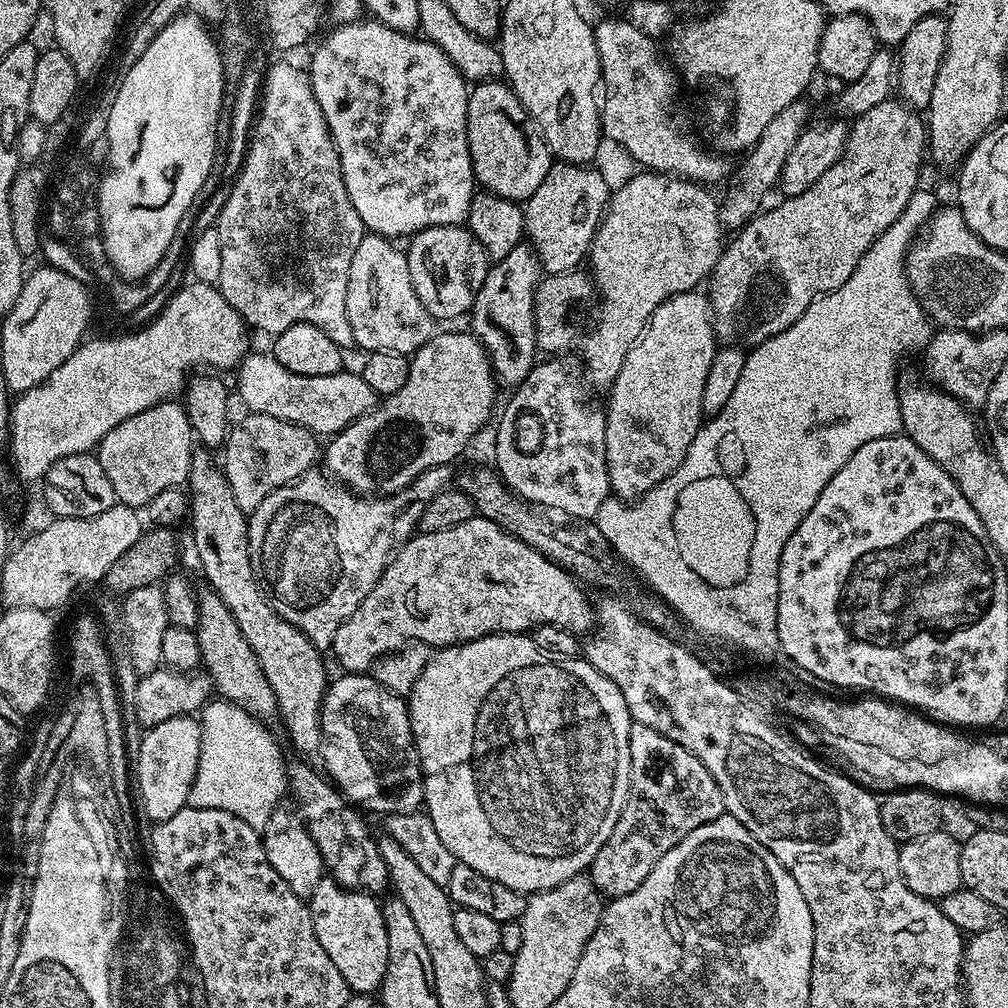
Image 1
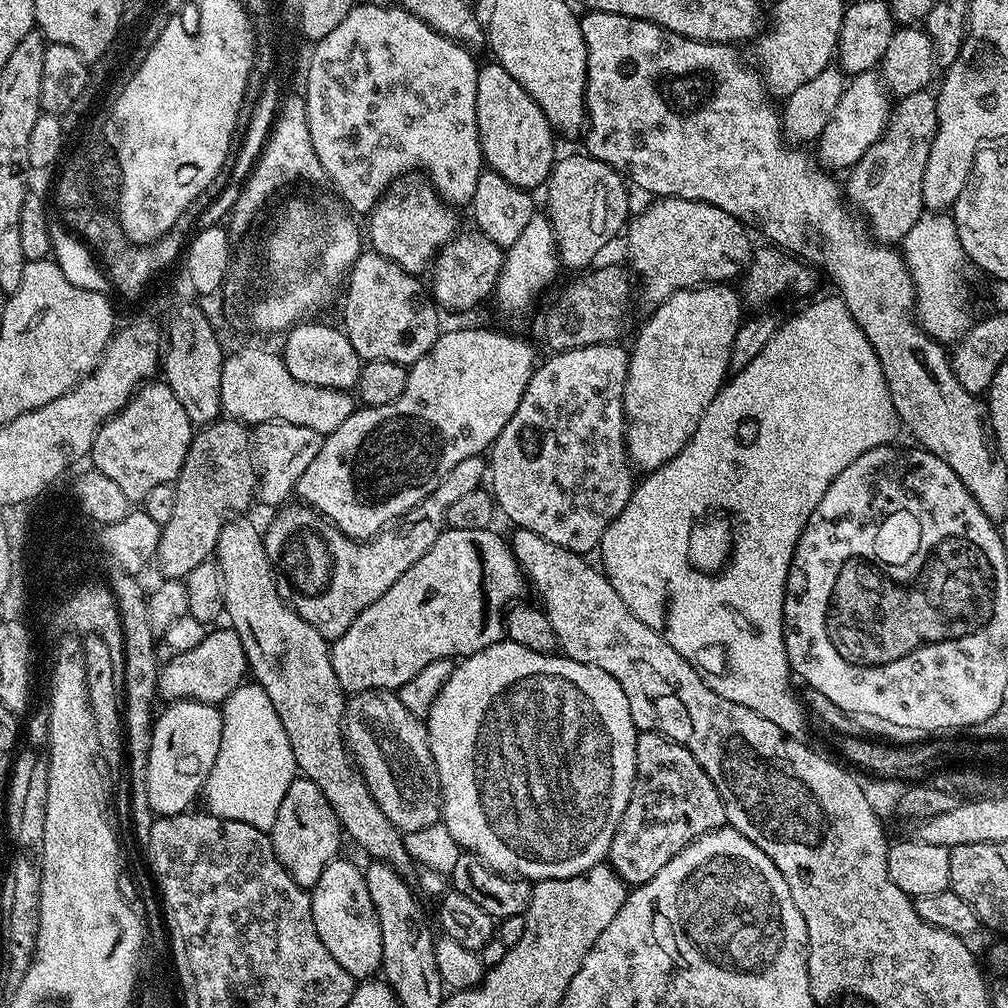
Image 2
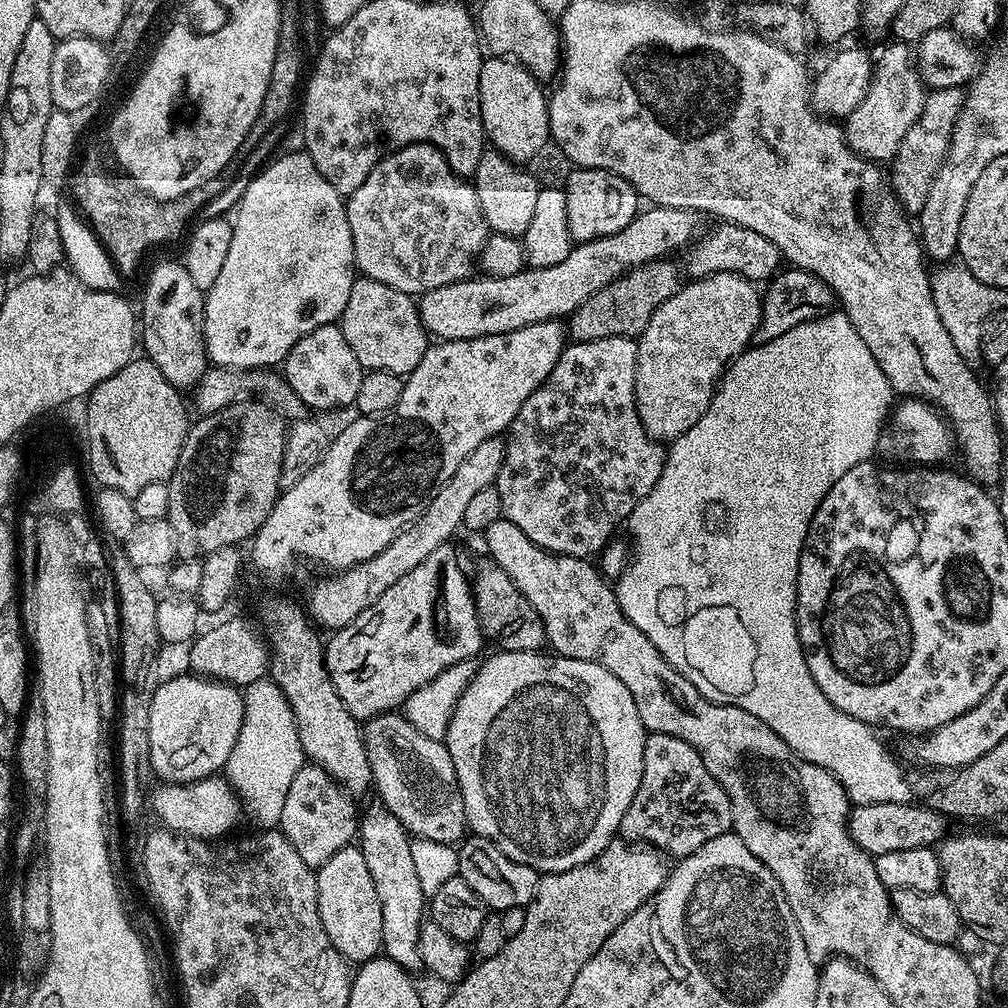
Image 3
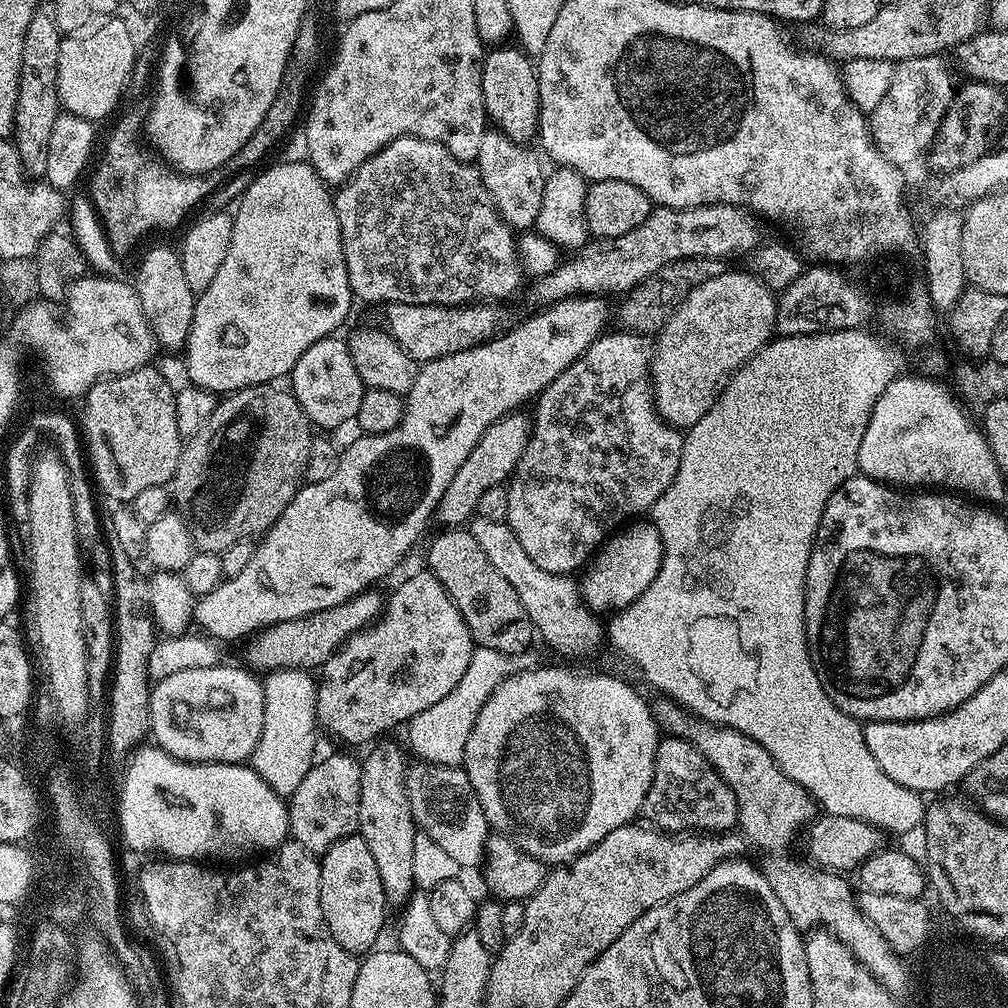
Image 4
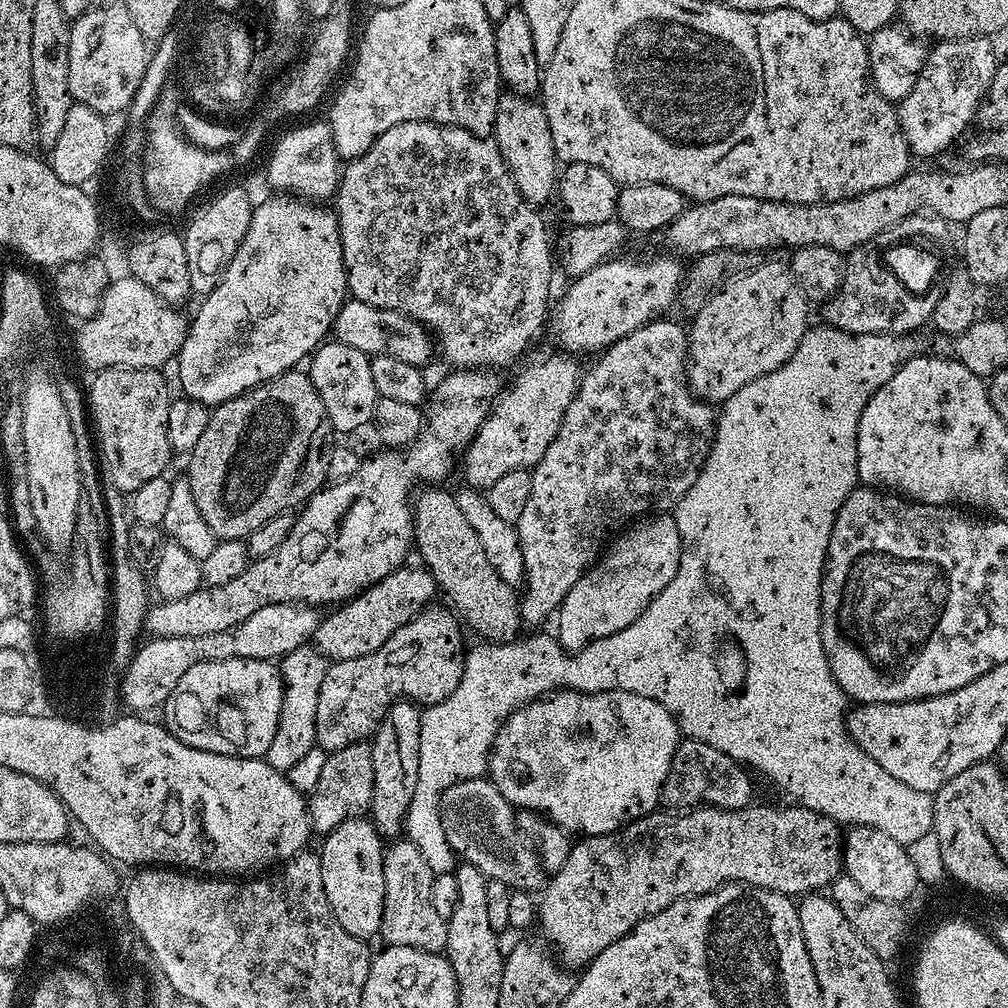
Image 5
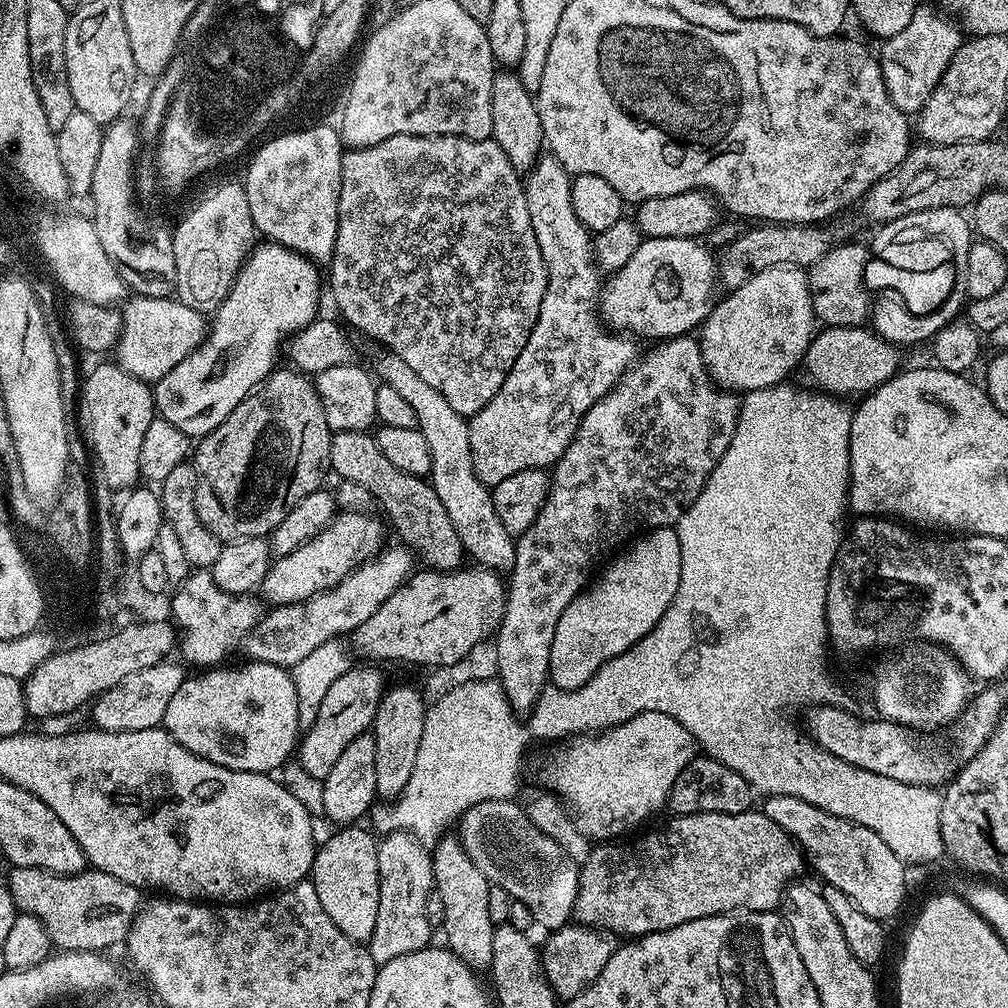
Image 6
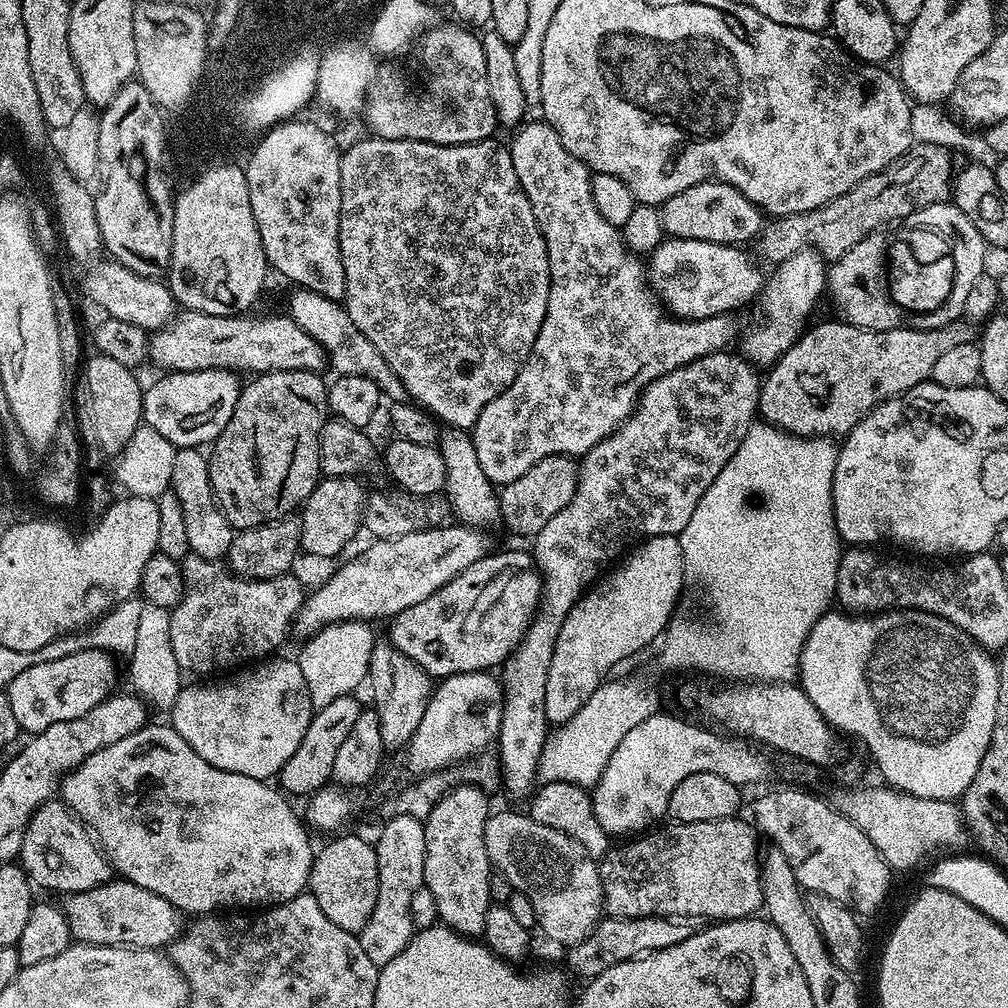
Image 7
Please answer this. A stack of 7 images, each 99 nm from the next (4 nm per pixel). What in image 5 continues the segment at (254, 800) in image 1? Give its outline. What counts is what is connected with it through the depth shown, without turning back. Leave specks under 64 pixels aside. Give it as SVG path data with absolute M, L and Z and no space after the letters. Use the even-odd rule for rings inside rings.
M305 646L286 654L278 664L280 678L284 681L284 697L278 718L278 730L274 730L274 742L266 757L268 765L288 774L295 764L300 764L308 756L316 743L316 715L318 714L318 690L322 690L322 678L326 678L329 661L316 651Z

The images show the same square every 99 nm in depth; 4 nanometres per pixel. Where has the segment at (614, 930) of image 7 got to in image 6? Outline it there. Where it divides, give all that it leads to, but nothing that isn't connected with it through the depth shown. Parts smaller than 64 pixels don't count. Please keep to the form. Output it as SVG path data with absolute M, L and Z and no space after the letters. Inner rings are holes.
M569 922L562 928L558 928L547 933L544 940L544 948L539 949L540 967L544 976L548 980L548 985L552 987L553 992L561 1001L567 1002L576 997L579 992L584 992L596 981L598 974L602 974L602 966L610 962L610 958L616 953L618 940L613 933L605 932L598 928L589 928L586 924Z

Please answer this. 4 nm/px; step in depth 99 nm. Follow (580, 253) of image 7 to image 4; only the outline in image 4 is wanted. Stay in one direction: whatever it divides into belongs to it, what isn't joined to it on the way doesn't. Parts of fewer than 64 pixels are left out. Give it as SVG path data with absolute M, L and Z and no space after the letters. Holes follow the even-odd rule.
M517 410L502 417L494 422L494 426L490 426L490 430L486 430L486 434L482 434L482 438L478 438L478 446L470 450L470 458L458 466L458 474L454 474L450 486L446 486L446 494L442 494L434 513L435 523L440 523L440 526L467 525L476 516L476 507L482 494L491 488L501 487L511 477L522 458L522 450L526 450L530 435L529 417L522 413Z

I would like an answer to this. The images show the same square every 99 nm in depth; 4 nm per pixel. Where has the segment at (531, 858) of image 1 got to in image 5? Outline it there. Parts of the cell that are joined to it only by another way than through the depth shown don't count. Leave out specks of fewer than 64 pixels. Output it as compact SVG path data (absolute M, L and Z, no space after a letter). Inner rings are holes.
M557 690L543 698L529 700L521 708L517 708L503 724L500 725L500 733L494 738L492 747L488 753L488 771L492 784L506 798L513 809L525 808L528 812L541 812L546 819L557 828L563 828L569 834L585 836L601 836L607 832L615 832L616 829L632 823L633 820L641 820L646 815L657 811L661 803L660 791L666 782L666 774L670 774L670 762L674 758L674 750L680 745L682 733L676 725L675 716L671 716L661 704L650 698L642 698L642 694L630 694L629 692L574 692L571 690Z

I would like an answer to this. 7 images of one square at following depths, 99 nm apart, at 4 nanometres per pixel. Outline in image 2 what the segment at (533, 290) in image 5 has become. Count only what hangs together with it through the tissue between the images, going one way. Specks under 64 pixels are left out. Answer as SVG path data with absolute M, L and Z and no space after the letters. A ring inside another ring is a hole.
M410 174L388 185L387 192L376 201L367 213L366 240L371 251L390 258L402 270L424 274L440 252L443 244L457 235L457 209L442 199L436 189L420 174Z

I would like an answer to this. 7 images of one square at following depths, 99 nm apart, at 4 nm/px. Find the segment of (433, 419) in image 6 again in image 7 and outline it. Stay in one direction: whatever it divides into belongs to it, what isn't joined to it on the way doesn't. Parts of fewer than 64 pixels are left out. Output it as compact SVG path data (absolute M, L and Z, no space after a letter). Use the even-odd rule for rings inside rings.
M296 290L288 300L286 312L294 322L298 322L298 326L302 326L302 330L306 330L306 334L310 334L310 338L314 338L314 342L322 346L327 363L336 376L365 376L380 387L387 399L389 396L389 401L400 402L405 399L402 382L394 374L394 370L390 370L386 358L378 354L378 346L374 346L374 342L370 342L370 338L366 338L366 334L362 334L362 330L358 330L354 322L350 322L350 314L344 309L343 303L317 292ZM445 427L440 433L438 447L442 454L442 462L446 466L446 482L444 492L456 511L456 516L461 525L469 528L489 530L495 524L501 523L500 497L497 485L486 478L482 465L478 462L478 454L474 454L474 442L471 435L463 428Z

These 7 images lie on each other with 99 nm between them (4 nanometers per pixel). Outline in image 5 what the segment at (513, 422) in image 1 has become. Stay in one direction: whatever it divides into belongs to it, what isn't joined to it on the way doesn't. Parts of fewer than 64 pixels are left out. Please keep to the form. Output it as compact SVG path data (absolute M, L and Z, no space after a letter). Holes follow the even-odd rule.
M661 318L652 320L646 326L634 330L634 334L626 334L618 342L614 342L609 348L604 349L595 357L592 369L585 371L580 377L580 388L574 394L570 406L566 406L566 414L560 423L558 434L550 446L546 446L546 454L531 469L532 481L530 482L530 496L526 498L526 506L522 506L522 514L515 522L518 542L522 550L522 562L524 563L524 578L526 583L520 596L520 618L525 625L540 624L544 619L551 617L559 609L561 602L566 598L570 586L582 578L582 574L588 571L596 563L598 557L605 551L606 545L617 534L624 531L633 522L649 514L668 514L675 509L676 503L694 486L698 474L704 465L704 459L708 457L708 447L712 444L712 435L716 433L716 417L713 405L707 400L699 399L692 394L688 387L686 375L686 357L688 354L688 339L685 329L675 324L675 319Z

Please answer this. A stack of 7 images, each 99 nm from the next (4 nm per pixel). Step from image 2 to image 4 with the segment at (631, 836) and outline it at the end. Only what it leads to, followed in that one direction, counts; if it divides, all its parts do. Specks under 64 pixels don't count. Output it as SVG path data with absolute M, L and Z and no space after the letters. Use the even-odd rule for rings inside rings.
M665 735L654 758L654 774L642 816L649 825L677 834L723 834L738 824L738 802L734 790L710 766L708 759L688 740Z

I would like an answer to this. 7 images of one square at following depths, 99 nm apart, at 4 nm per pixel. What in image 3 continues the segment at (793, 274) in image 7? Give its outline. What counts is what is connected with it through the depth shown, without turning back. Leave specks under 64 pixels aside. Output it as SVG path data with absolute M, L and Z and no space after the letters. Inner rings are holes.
M719 272L688 283L678 289L674 298L662 302L662 306L654 310L654 318L650 318L646 330L636 340L638 366L634 374L634 394L638 418L644 429L661 442L677 440L698 422L698 418L702 418L702 414L706 414L716 385L729 363L752 344L762 314L761 289L744 276Z

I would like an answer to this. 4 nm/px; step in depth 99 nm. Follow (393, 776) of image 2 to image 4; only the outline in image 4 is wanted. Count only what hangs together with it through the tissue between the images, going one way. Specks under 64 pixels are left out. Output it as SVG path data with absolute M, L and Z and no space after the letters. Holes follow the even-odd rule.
M416 762L405 771L404 785L410 802L410 814L417 829L432 839L443 855L454 858L461 869L468 870L485 859L484 847L490 835L488 819L470 786L463 767L451 764Z

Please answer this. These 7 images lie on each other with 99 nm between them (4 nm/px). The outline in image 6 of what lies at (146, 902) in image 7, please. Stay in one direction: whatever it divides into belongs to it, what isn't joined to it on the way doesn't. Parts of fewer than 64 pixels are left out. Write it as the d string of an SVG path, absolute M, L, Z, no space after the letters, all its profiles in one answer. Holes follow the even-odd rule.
M13 867L11 871L12 877L6 881L6 887L11 892L17 909L20 912L29 912L31 916L37 916L46 926L53 945L62 952L103 953L105 950L110 950L106 948L114 947L119 940L120 943L127 941L136 913L142 907L141 889L130 886L106 872L85 870L77 872L74 876L59 876L41 868Z

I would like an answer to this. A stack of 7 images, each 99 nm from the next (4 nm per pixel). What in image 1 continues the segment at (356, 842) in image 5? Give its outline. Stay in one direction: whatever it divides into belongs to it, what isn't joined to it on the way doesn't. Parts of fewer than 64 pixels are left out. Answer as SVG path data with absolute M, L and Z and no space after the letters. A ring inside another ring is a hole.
M325 878L318 882L318 890L310 898L312 909L312 921L314 922L314 934L318 934L318 942L322 950L330 957L330 962L338 966L338 974L346 978L349 989L356 994L372 994L379 989L382 978L386 974L386 962L390 954L390 946L386 938L386 922L384 921L384 909L378 903L377 897L363 890L344 888L331 878Z

